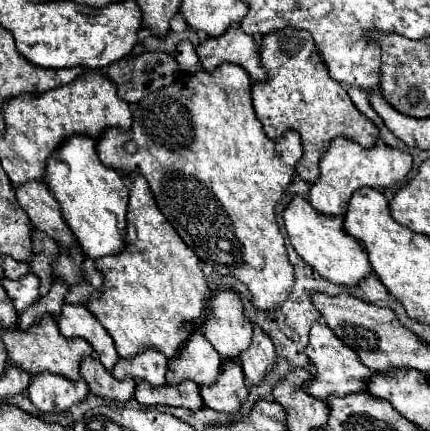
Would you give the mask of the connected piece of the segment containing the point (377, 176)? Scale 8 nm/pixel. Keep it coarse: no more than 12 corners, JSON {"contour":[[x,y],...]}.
{"contour":[[334,138],[310,190],[312,208],[344,216],[362,186],[392,188],[412,156]]}

